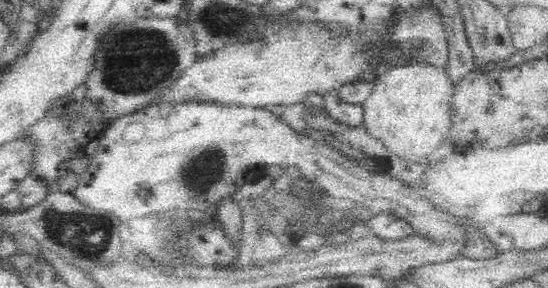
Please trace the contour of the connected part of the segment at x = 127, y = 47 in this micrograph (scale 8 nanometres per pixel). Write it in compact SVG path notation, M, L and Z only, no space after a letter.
M139 17L131 23L115 23L99 36L93 53L93 69L85 81L85 93L89 102L95 103L103 113L105 121L150 107L180 81L181 75L201 58L196 49L196 26L187 17Z

